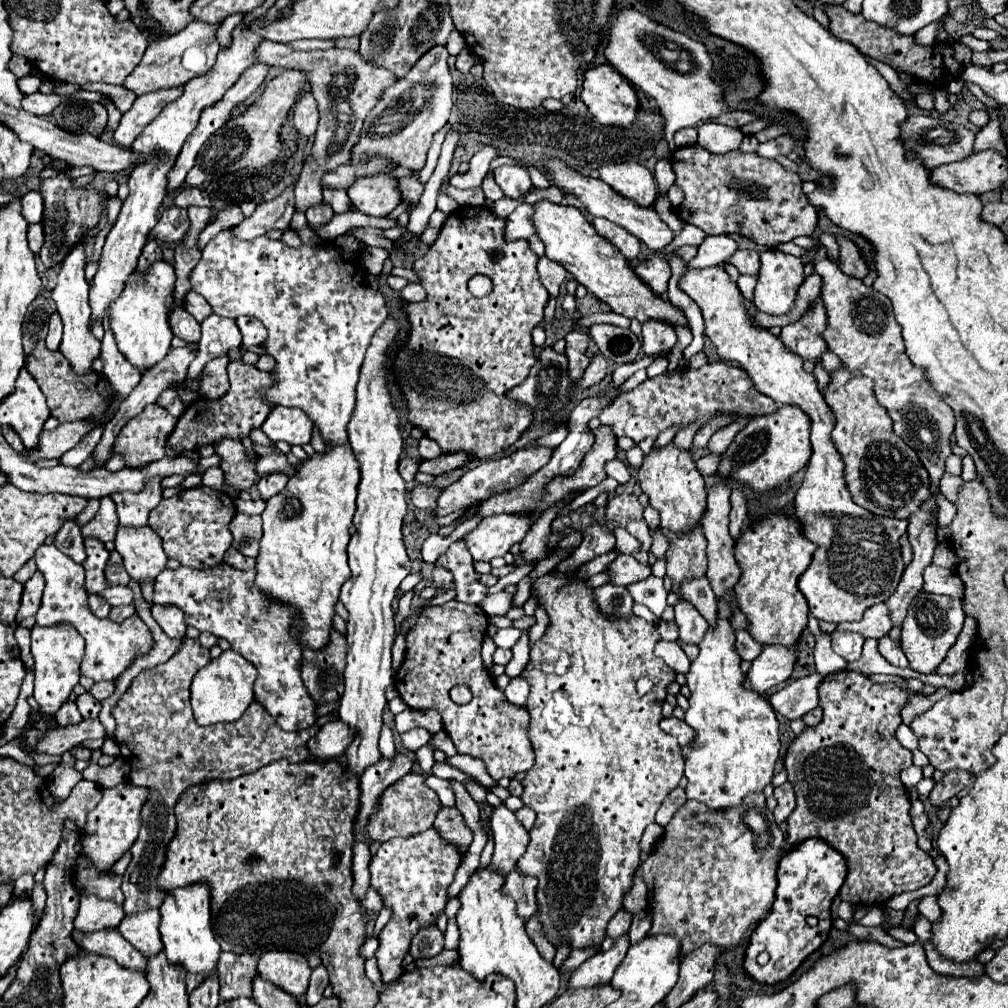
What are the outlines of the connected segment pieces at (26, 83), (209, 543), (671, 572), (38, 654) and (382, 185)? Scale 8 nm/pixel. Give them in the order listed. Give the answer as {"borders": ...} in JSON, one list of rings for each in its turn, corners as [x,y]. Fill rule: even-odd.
{"borders":[[[[24,76],[24,78],[18,78],[18,82],[20,82],[20,90],[24,92],[24,94],[32,94],[32,92],[38,92],[38,88],[40,88],[40,78],[36,78],[36,76]]],[[[196,486],[182,490],[172,498],[164,498],[152,512],[148,526],[162,538],[164,552],[168,558],[178,560],[182,566],[190,568],[212,568],[224,558],[224,552],[232,544],[232,534],[228,522],[236,514],[234,500],[222,490],[208,486]]],[[[662,528],[662,534],[666,534],[668,542],[670,542],[670,548],[666,552],[666,564],[668,564],[668,576],[672,576],[674,580],[674,586],[672,590],[680,596],[680,582],[686,580],[686,578],[700,578],[706,574],[706,566],[708,566],[708,558],[706,558],[706,540],[704,540],[704,532],[702,528],[696,528],[696,532],[688,532],[688,536],[672,536],[672,532],[664,532]]],[[[58,624],[52,628],[32,628],[32,656],[36,660],[34,672],[34,698],[40,708],[54,716],[58,708],[68,700],[72,688],[78,684],[80,678],[80,662],[84,656],[84,638],[72,628],[72,624]]],[[[372,174],[358,178],[348,196],[352,204],[370,216],[388,216],[402,200],[398,190],[398,178],[392,174]]]]}

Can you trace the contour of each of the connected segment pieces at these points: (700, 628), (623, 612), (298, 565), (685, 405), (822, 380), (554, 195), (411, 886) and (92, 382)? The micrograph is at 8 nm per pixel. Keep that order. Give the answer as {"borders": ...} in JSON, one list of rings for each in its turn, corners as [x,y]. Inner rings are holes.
{"borders":[[[[684,598],[676,602],[674,610],[676,610],[676,622],[680,626],[680,642],[698,644],[704,638],[708,622],[702,618],[696,606]]],[[[606,584],[596,588],[596,600],[604,614],[616,614],[616,616],[632,616],[632,596],[624,586]]],[[[338,444],[336,448],[326,448],[324,454],[314,454],[304,460],[296,468],[296,476],[288,480],[286,488],[280,494],[268,498],[266,510],[262,512],[264,536],[260,542],[260,554],[256,558],[256,584],[272,598],[298,608],[298,614],[294,616],[294,628],[300,628],[302,646],[308,644],[312,648],[322,648],[328,644],[332,618],[336,614],[334,604],[338,602],[342,584],[350,576],[346,546],[350,540],[352,516],[356,512],[358,482],[360,468],[352,456],[352,448],[348,448],[348,444]]],[[[714,362],[696,370],[678,370],[672,376],[662,374],[644,380],[640,386],[620,394],[608,408],[604,408],[600,412],[600,420],[602,424],[610,424],[616,436],[628,436],[634,442],[640,442],[646,436],[656,438],[662,430],[674,424],[686,428],[696,418],[702,418],[702,424],[706,424],[712,416],[718,414],[734,414],[740,418],[750,414],[762,416],[774,410],[774,402],[770,406],[770,400],[752,388],[752,380],[742,368],[734,368],[726,362]]],[[[818,360],[815,364],[816,364],[816,367],[814,369],[814,375],[818,382],[819,390],[821,392],[824,392],[824,390],[826,389],[826,386],[830,382],[830,376],[827,373],[827,371],[824,370],[821,360]]],[[[551,185],[546,189],[535,189],[524,199],[524,202],[533,205],[541,199],[547,199],[554,203],[560,203],[563,198],[562,191],[558,187]]],[[[434,828],[412,838],[392,838],[384,842],[370,862],[372,886],[378,888],[384,904],[392,908],[392,918],[380,932],[380,948],[376,950],[378,970],[382,982],[396,980],[402,970],[402,960],[410,948],[410,940],[416,936],[420,926],[430,926],[436,916],[444,912],[446,888],[452,884],[454,874],[460,866],[460,852],[444,842]]],[[[40,340],[36,344],[36,348],[32,350],[32,354],[26,356],[26,370],[28,374],[38,382],[40,390],[44,392],[46,400],[48,400],[48,408],[52,410],[52,416],[58,420],[58,422],[72,422],[72,420],[84,420],[84,418],[96,418],[104,412],[104,406],[106,406],[106,386],[108,386],[108,380],[104,384],[104,376],[98,374],[98,372],[90,372],[90,374],[84,374],[84,376],[76,376],[70,368],[70,362],[62,356],[62,352],[50,352],[46,347],[45,341]]]]}

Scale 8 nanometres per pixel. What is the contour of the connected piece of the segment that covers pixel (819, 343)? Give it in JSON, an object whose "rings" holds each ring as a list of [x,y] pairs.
{"rings":[[[816,300],[816,304],[812,304],[812,308],[808,308],[808,312],[804,312],[804,316],[796,324],[788,324],[782,328],[780,340],[804,360],[816,360],[826,350],[822,338],[826,326],[828,318],[824,302]]]}

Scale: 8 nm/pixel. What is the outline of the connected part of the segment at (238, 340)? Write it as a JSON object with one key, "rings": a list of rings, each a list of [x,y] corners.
{"rings":[[[210,314],[202,322],[202,338],[198,342],[198,356],[196,360],[192,360],[192,368],[188,368],[188,376],[200,376],[206,362],[228,354],[228,350],[238,348],[240,344],[242,344],[242,336],[236,322],[232,318]]]}

